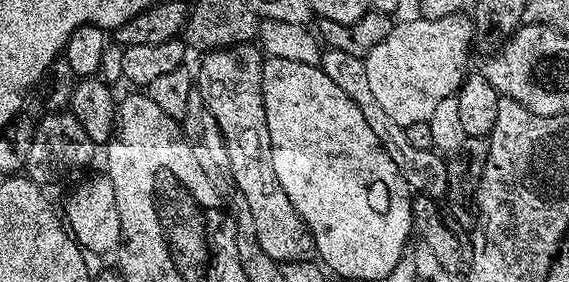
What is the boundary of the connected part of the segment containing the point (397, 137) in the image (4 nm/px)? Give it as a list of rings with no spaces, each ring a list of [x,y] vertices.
[[[327,48],[321,54],[320,66],[322,71],[328,75],[328,78],[339,86],[348,97],[351,97],[352,101],[356,102],[357,108],[360,109],[360,113],[364,116],[364,121],[371,126],[372,133],[384,146],[384,151],[388,153],[388,157],[392,158],[393,166],[399,170],[400,177],[403,177],[411,192],[432,196],[437,199],[443,198],[448,187],[447,160],[433,149],[413,148],[409,144],[405,128],[396,124],[396,121],[389,117],[388,113],[381,108],[381,104],[377,103],[376,96],[372,94],[365,60],[356,58],[350,53]]]

